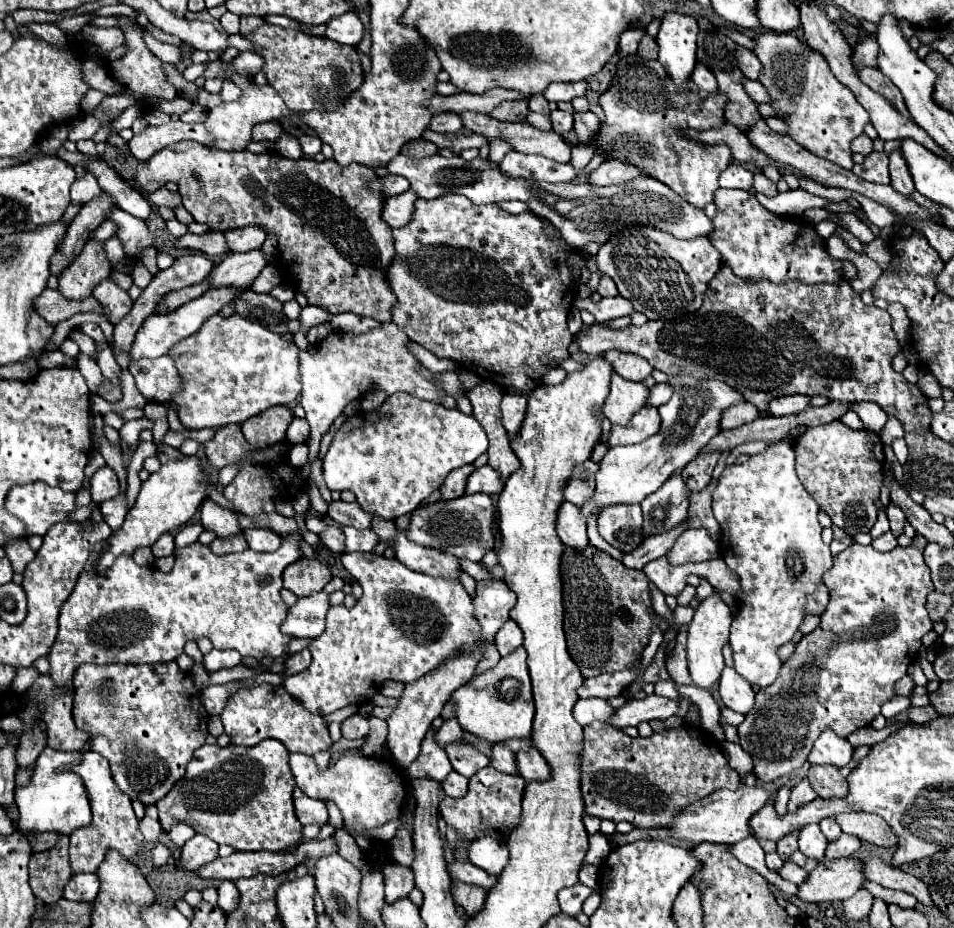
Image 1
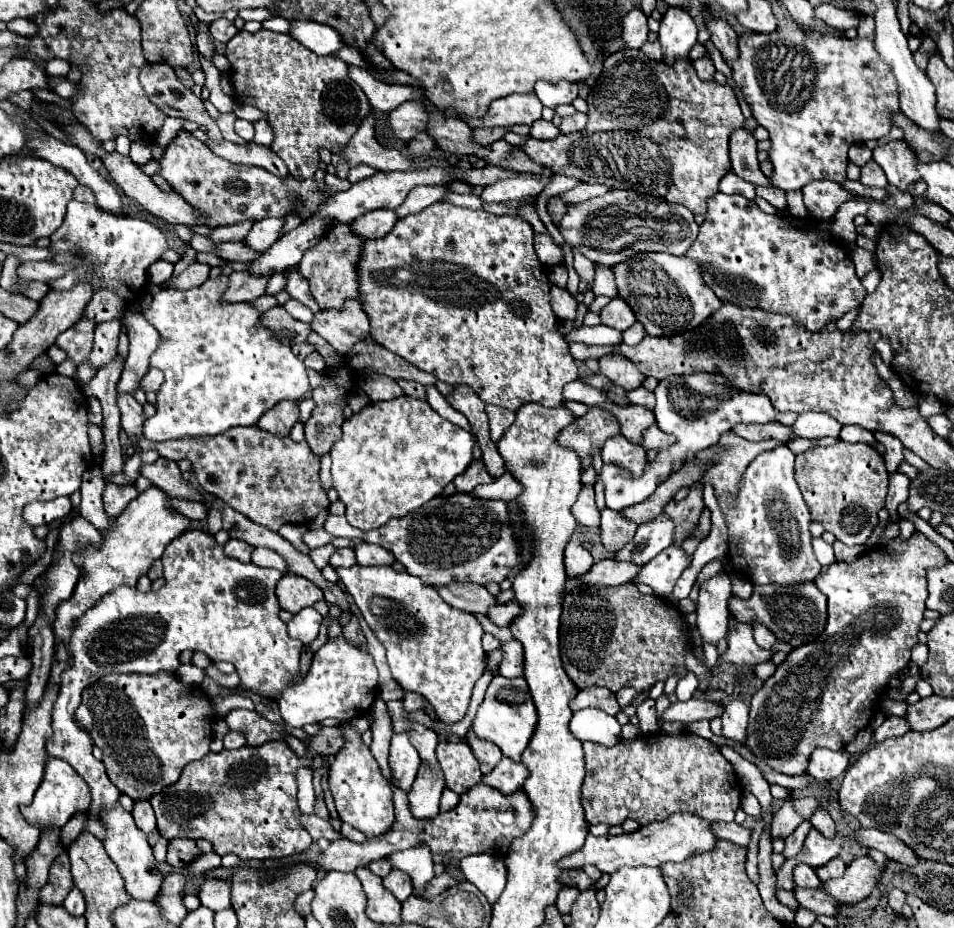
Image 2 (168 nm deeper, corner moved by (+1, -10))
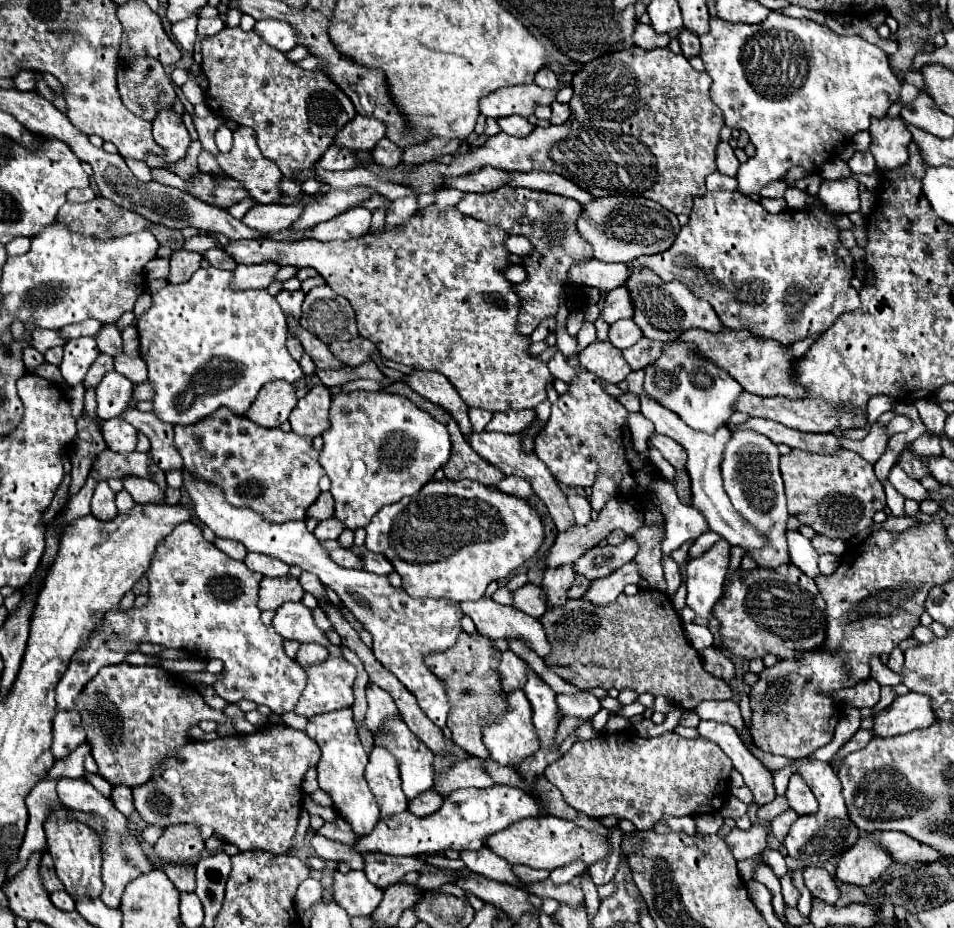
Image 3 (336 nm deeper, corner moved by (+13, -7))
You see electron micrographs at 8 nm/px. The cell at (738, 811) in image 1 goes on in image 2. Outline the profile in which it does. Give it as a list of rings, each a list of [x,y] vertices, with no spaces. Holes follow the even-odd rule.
[[[675,813],[667,821],[649,823],[645,827],[639,827],[635,833],[623,833],[615,837],[613,835],[595,837],[587,833],[585,845],[579,851],[563,857],[557,865],[561,865],[561,869],[583,869],[585,865],[593,865],[601,873],[615,873],[621,867],[639,867],[639,865],[657,867],[667,861],[685,861],[693,853],[705,853],[713,849],[715,841],[717,839],[713,837],[707,821],[701,821],[691,813]]]

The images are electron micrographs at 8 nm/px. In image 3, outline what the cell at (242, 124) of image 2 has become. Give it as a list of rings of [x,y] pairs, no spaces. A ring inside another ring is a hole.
[[[221,124],[221,126],[217,128],[217,132],[215,132],[215,142],[217,142],[219,152],[231,150],[231,144],[233,144],[233,132],[231,132],[225,124]]]

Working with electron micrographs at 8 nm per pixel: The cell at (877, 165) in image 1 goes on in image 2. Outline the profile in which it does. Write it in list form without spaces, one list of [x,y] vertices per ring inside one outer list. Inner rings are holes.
[[[873,159],[865,167],[861,167],[861,179],[859,181],[867,187],[885,187],[887,185],[887,177],[885,177],[883,169]]]

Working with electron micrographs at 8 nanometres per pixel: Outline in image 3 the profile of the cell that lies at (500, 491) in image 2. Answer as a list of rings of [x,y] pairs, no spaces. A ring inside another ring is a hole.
[[[505,476],[495,488],[505,492],[505,494],[519,496],[519,498],[531,498],[533,496],[533,490],[531,490],[529,482],[523,480],[523,478],[517,478],[517,476]]]

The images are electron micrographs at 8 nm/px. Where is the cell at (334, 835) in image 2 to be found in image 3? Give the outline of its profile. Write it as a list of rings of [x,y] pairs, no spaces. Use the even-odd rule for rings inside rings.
[[[341,818],[341,822],[325,822],[319,830],[313,830],[313,834],[321,834],[333,842],[341,842],[341,844],[347,844],[351,846],[355,840],[357,840],[357,834],[351,830],[351,826]]]

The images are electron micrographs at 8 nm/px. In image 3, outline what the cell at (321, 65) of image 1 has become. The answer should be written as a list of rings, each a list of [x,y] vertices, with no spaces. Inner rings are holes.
[[[223,28],[219,34],[203,40],[201,54],[201,70],[209,78],[209,88],[205,92],[207,106],[221,118],[231,118],[241,126],[251,126],[257,132],[257,144],[263,156],[273,160],[289,180],[295,180],[295,174],[301,170],[311,170],[333,144],[335,134],[357,114],[349,96],[345,96],[335,82],[329,82],[321,70],[299,68],[285,52],[273,50],[273,46],[261,42],[259,34],[253,34],[253,30],[245,32],[241,28]]]

